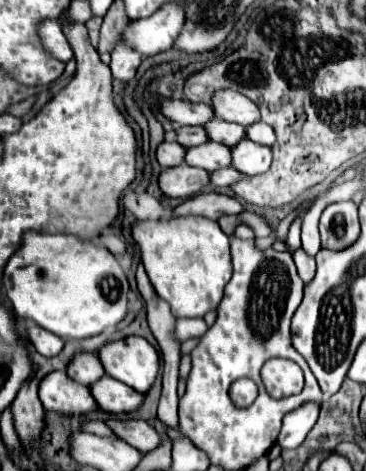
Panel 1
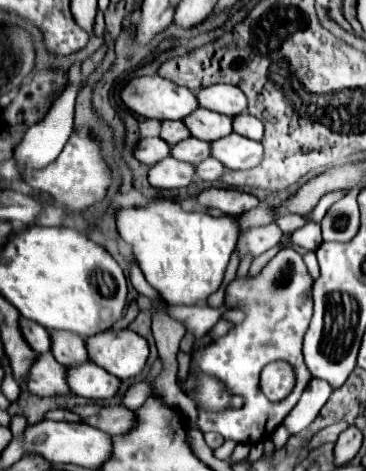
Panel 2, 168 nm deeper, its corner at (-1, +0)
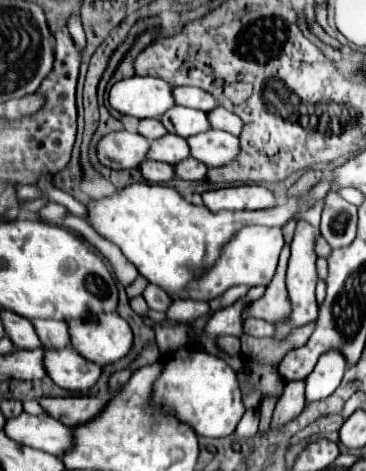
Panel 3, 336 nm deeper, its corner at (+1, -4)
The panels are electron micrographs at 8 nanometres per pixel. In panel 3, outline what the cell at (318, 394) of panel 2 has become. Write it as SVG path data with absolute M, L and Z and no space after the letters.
M338 351L324 353L318 359L314 371L304 379L306 403L326 399L340 385L344 371L346 371L346 359Z

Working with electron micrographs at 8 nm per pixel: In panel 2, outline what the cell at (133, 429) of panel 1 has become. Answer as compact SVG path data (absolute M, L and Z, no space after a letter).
M84 405L72 409L86 425L106 431L108 435L128 433L134 425L134 413L124 405Z

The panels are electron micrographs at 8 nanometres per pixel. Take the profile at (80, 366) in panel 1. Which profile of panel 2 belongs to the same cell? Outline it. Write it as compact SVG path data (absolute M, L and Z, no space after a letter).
M50 331L50 337L52 337L52 355L60 365L70 367L88 359L86 343L80 335L72 331Z

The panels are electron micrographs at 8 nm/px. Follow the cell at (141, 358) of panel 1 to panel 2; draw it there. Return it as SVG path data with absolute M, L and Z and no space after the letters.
M106 329L86 339L88 359L116 375L128 379L138 375L148 359L148 343L130 329Z

